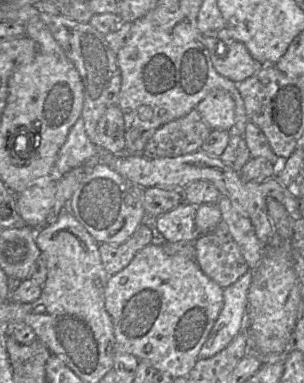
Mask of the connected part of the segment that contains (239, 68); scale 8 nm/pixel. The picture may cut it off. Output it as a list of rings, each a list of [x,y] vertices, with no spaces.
[[[233,41],[223,56],[211,54],[211,62],[221,76],[235,83],[244,81],[263,67],[250,55],[246,46],[238,41]]]

